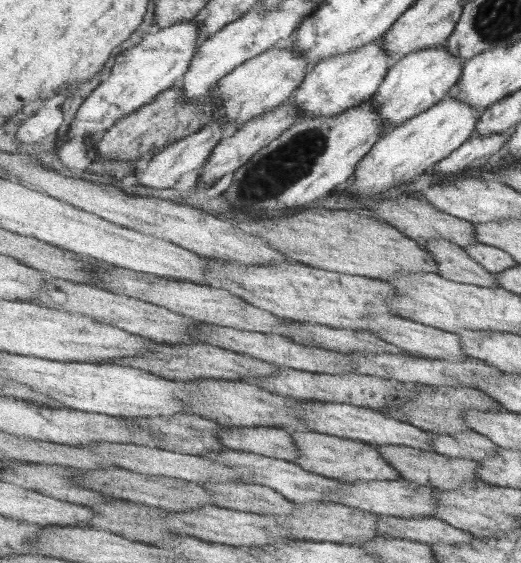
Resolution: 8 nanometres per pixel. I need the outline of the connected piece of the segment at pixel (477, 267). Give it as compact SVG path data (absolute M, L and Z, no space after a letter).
M447 240L422 241L438 263L438 274L462 284L480 287L498 287L496 274L488 272L466 249Z

